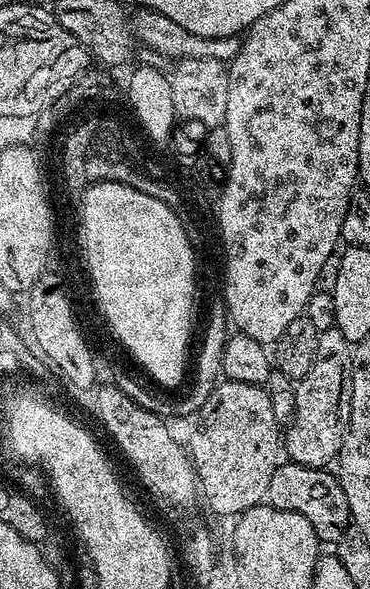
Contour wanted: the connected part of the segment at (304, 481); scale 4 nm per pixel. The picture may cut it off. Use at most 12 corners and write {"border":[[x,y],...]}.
{"border":[[280,462],[266,502],[301,513],[320,544],[352,526],[338,478]]}

